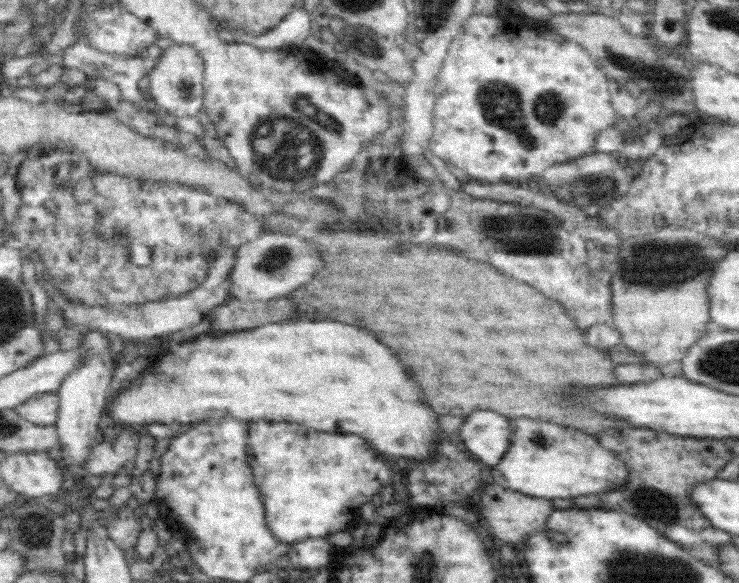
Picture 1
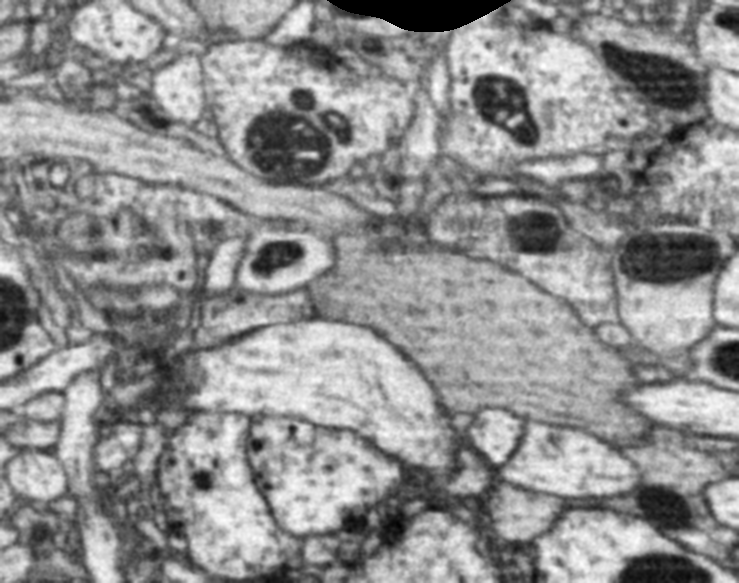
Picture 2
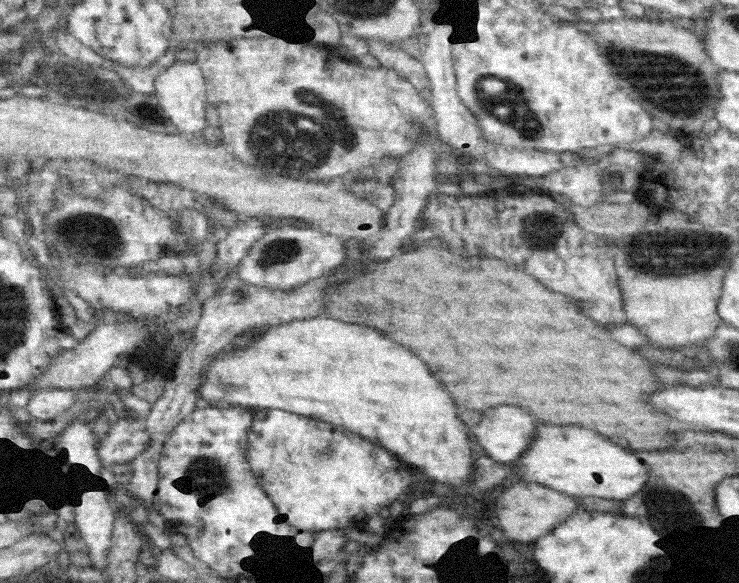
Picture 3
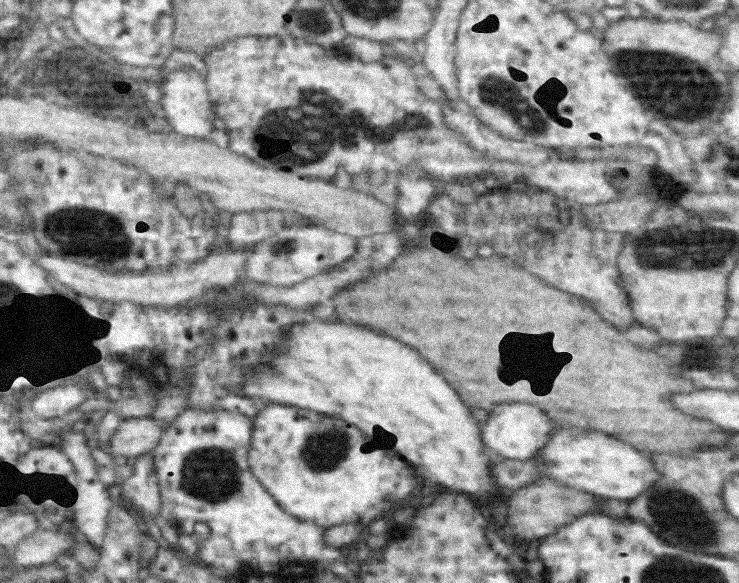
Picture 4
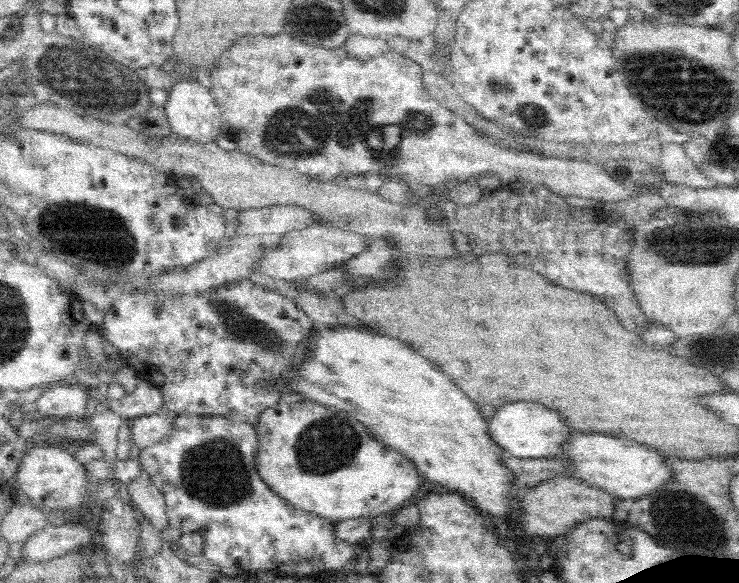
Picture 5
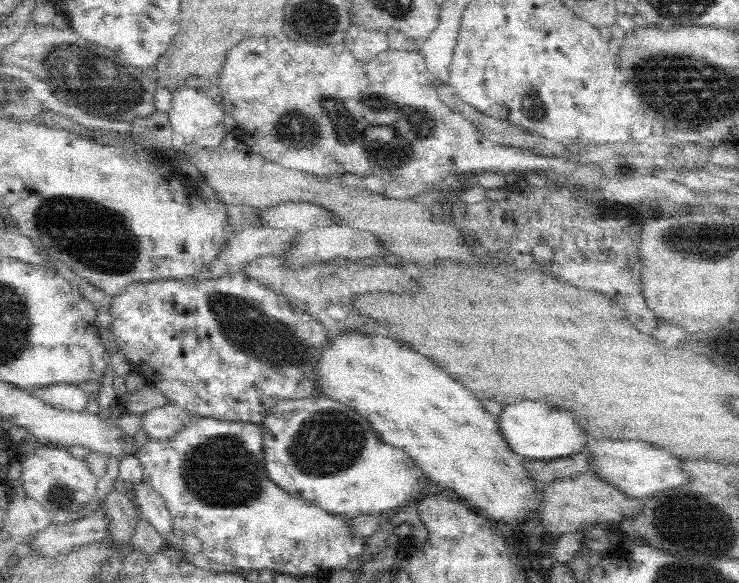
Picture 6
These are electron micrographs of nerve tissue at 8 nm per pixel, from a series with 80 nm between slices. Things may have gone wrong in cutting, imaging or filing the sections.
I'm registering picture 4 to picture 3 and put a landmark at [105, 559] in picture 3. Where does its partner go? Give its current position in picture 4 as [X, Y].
[105, 559]

